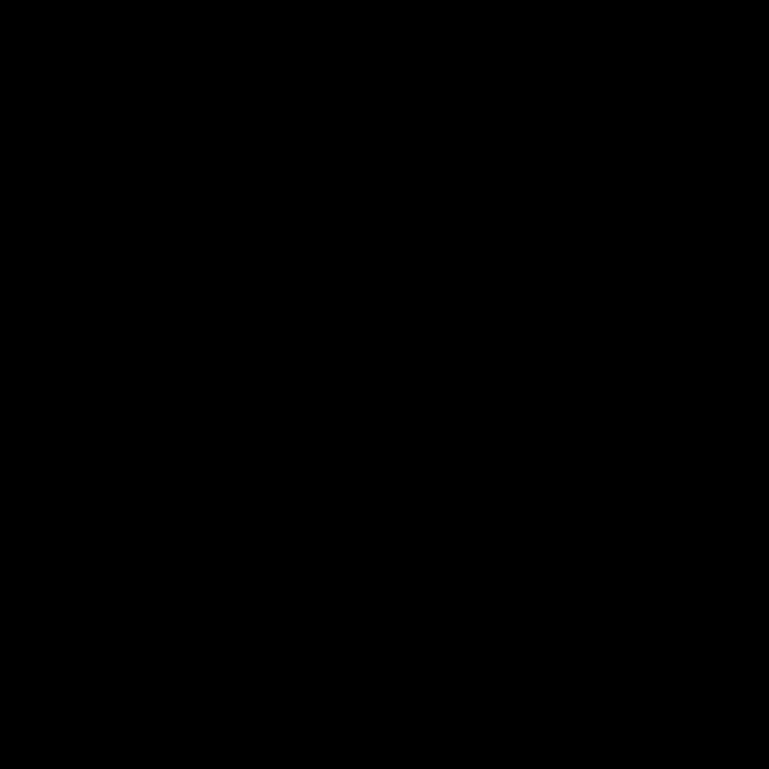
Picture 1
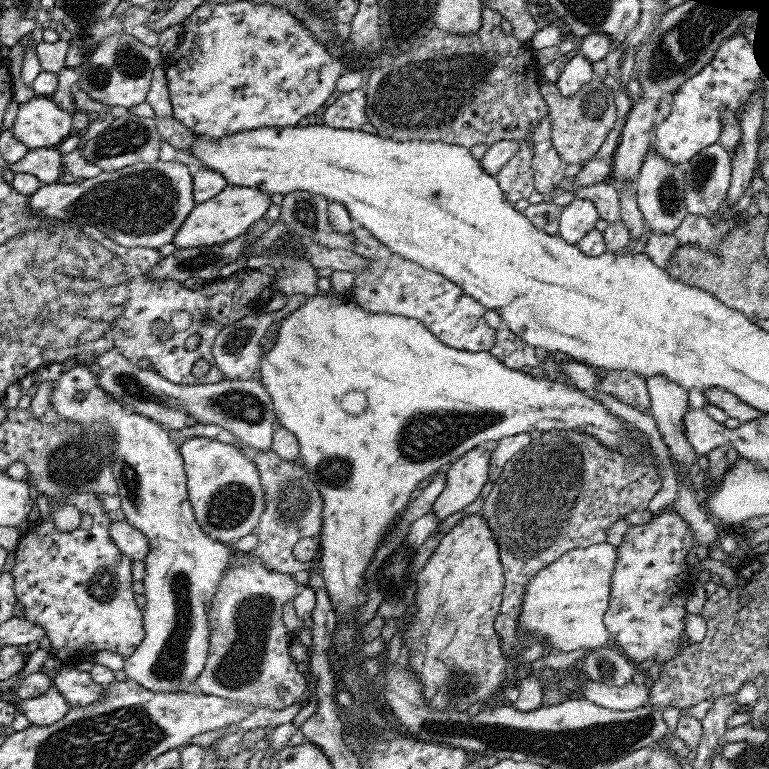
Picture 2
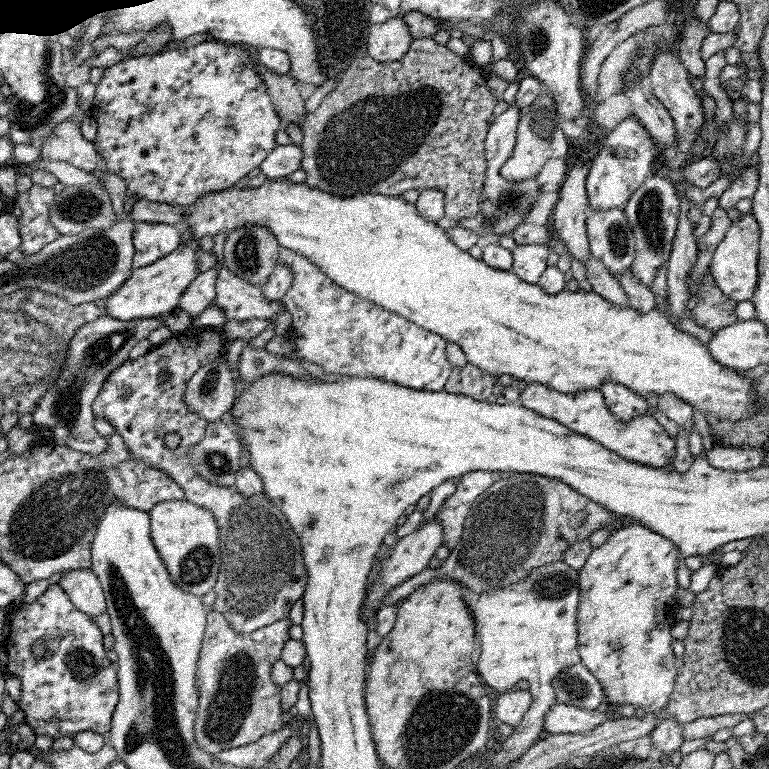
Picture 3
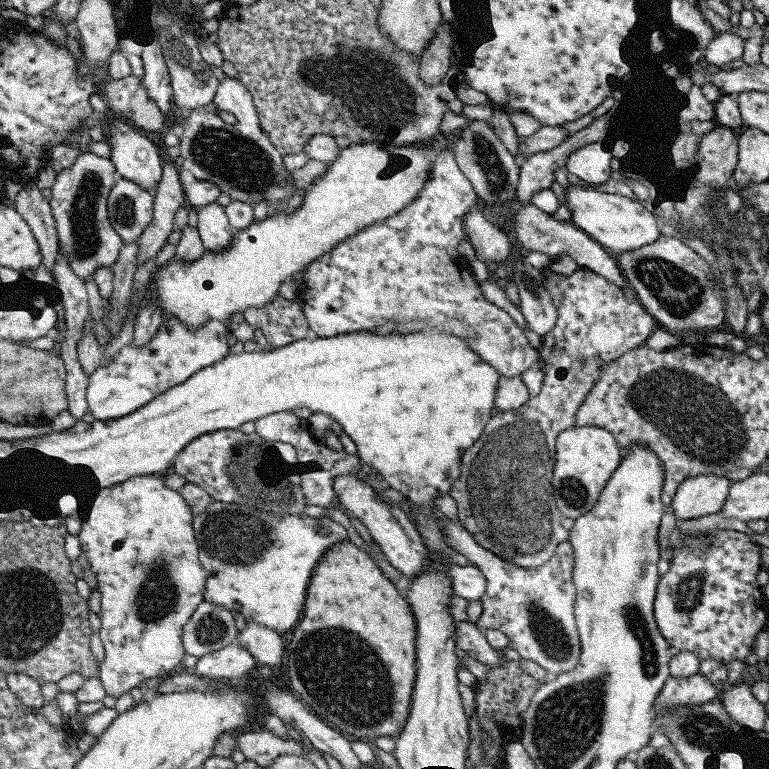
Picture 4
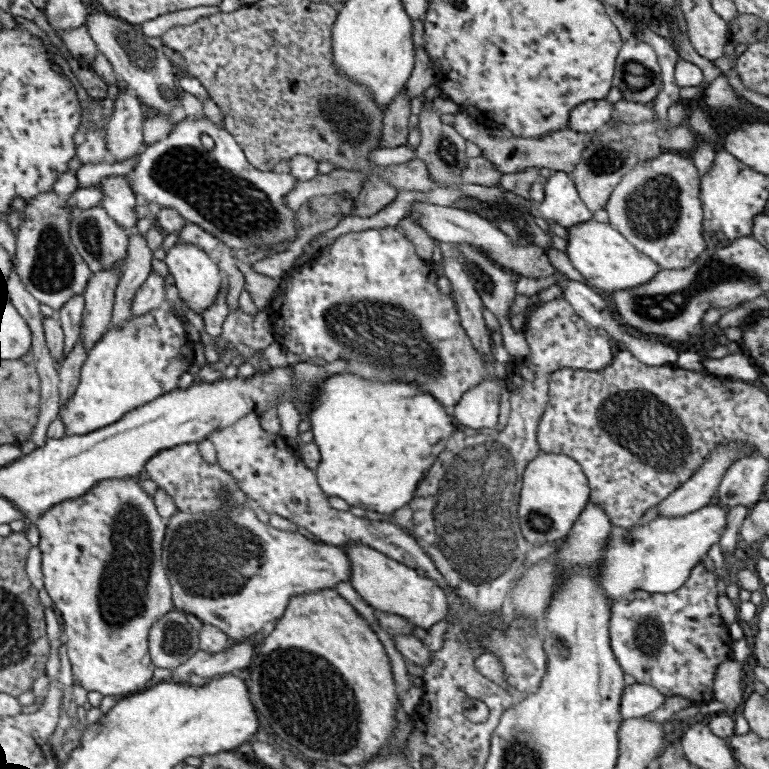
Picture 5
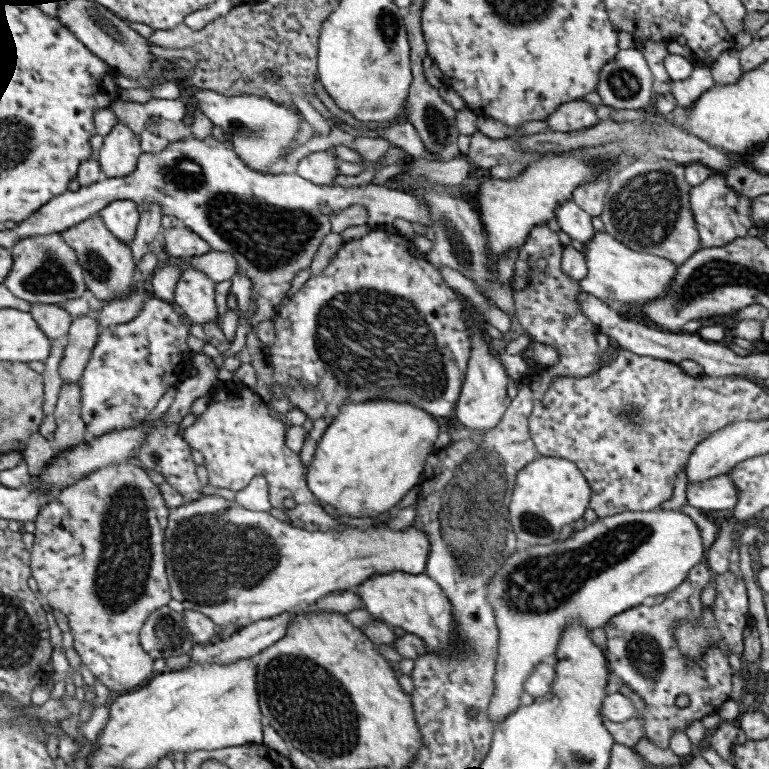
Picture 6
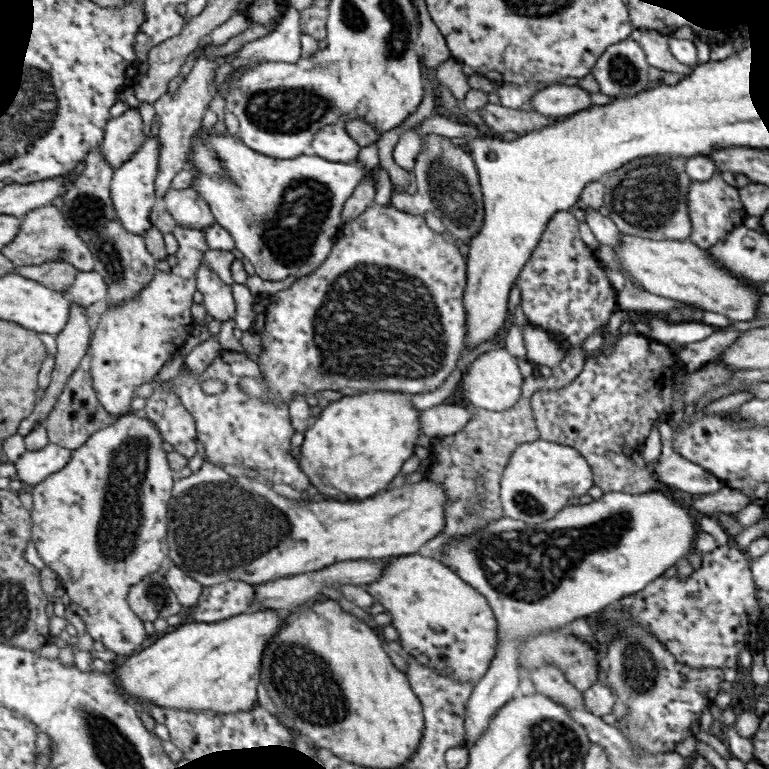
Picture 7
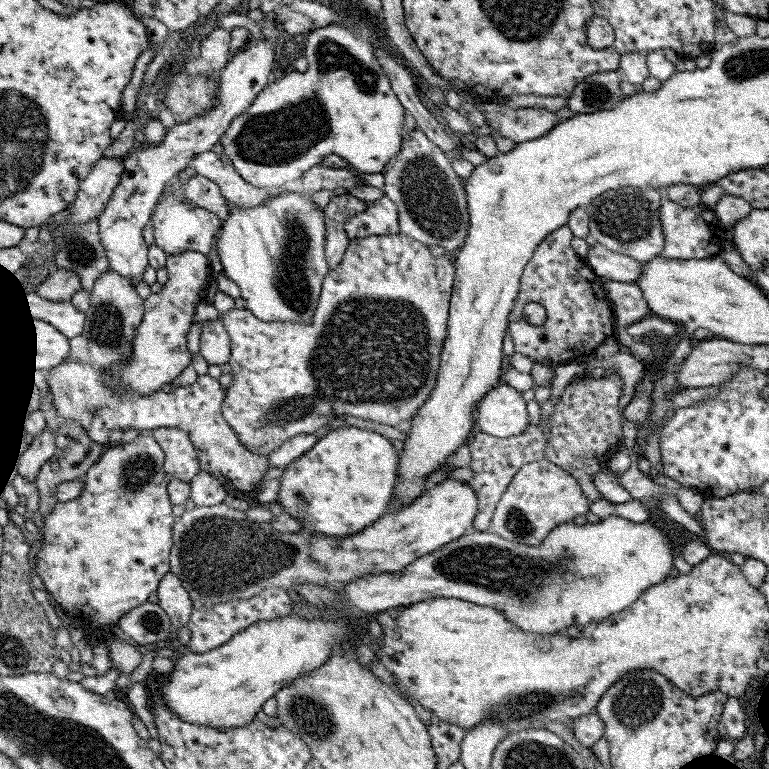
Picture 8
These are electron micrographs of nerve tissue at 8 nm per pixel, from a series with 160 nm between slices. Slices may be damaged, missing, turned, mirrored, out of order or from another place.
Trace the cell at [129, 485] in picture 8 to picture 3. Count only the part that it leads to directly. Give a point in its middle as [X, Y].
[627, 604]

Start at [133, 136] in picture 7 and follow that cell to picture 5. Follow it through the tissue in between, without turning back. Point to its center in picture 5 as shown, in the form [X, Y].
[126, 138]

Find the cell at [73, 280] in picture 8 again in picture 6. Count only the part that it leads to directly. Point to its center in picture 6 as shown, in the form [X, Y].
[57, 323]

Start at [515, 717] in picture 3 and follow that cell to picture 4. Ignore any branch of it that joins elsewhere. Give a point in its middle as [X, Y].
[267, 645]

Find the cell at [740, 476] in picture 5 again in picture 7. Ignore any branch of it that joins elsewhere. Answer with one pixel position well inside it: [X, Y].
[671, 469]

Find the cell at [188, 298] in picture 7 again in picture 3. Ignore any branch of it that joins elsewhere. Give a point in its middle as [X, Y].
[643, 440]

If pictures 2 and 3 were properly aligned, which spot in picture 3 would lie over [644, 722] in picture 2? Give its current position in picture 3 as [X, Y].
[626, 749]

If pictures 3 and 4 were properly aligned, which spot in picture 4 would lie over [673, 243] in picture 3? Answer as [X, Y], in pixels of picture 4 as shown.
[71, 205]

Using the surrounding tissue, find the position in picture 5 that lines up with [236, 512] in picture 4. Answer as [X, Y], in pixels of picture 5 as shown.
[203, 530]

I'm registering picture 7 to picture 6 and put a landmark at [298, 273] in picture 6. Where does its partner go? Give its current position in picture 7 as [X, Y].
[306, 246]

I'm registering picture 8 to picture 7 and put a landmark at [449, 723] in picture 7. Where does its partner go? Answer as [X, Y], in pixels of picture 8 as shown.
[455, 745]

